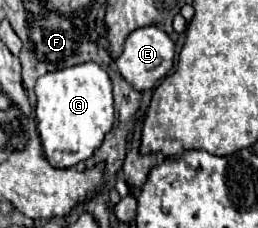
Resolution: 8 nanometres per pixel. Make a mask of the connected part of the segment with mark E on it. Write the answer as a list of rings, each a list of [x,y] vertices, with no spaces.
[[[149,25],[135,29],[127,37],[123,53],[115,59],[115,65],[119,73],[125,77],[125,81],[131,83],[137,91],[149,91],[173,69],[173,59],[175,59],[175,43],[171,41],[171,37],[157,25]]]

